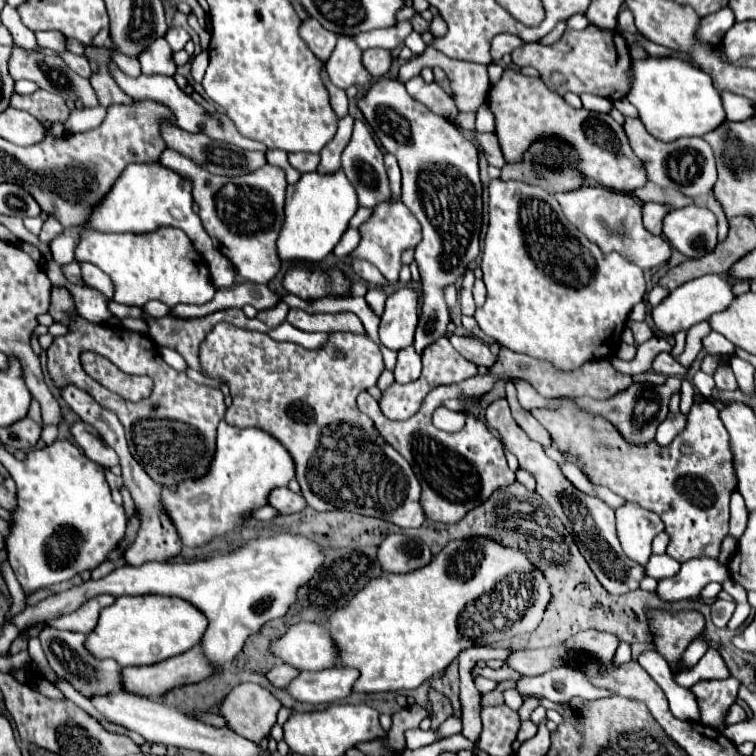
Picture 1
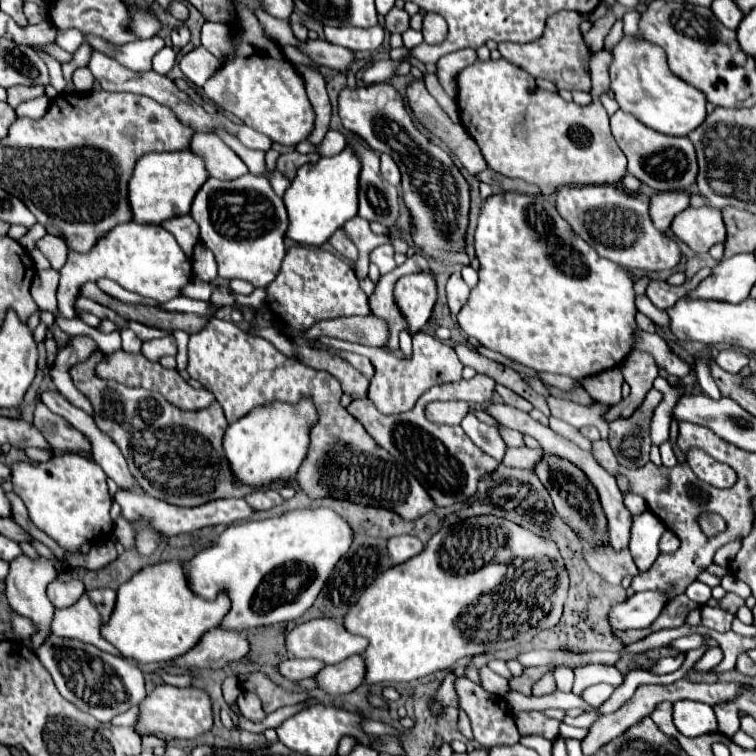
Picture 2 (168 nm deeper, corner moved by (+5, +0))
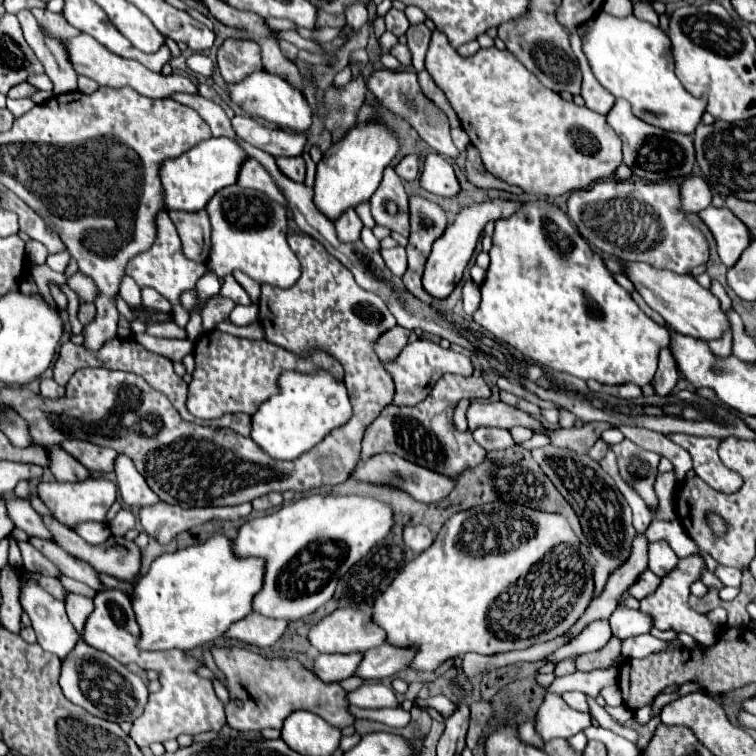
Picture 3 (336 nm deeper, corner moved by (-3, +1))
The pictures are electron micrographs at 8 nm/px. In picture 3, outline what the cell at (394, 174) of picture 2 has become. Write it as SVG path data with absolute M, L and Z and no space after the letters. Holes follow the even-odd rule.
M410 154L410 156L406 156L394 170L396 170L396 174L398 174L400 178L404 178L404 180L414 180L414 178L418 178L418 174L420 174L420 164L422 164L420 156L418 156L418 154Z

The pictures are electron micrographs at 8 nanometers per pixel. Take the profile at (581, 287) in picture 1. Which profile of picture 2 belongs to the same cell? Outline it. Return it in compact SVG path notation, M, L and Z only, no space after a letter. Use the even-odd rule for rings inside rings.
M500 191L484 199L474 243L480 261L480 281L456 315L464 335L476 337L484 347L534 371L568 375L572 379L584 379L592 373L618 367L632 351L636 305L634 283L628 271L600 257L590 243L572 231L568 221L560 217L544 195Z

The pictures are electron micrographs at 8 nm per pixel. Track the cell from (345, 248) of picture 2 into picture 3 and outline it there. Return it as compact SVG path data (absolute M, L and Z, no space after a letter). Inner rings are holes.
M354 208L344 210L344 214L340 218L336 218L336 232L340 236L340 240L344 242L358 242L360 240L360 230L362 230L362 220L358 218Z

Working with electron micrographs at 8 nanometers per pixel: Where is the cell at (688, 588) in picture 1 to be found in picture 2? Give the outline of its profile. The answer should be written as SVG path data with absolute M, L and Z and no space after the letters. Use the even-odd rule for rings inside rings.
M642 591L628 597L628 601L616 605L610 613L610 623L618 631L626 629L644 629L650 627L652 621L662 613L668 603L670 593L662 591Z

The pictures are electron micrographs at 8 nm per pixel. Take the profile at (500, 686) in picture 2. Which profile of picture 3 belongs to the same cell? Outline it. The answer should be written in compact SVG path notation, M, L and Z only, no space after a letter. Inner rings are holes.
M616 668L592 670L592 672L574 672L574 674L556 678L552 682L552 686L548 686L548 690L556 692L556 694L564 694L568 690L578 690L586 696L596 698L604 686L616 684L616 676L618 676Z

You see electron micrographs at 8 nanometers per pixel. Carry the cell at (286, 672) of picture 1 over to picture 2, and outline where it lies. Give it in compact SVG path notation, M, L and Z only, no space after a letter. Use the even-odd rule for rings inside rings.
M286 659L286 661L282 661L278 665L282 677L286 677L288 681L314 677L322 667L324 667L324 663L322 661L314 661L314 659Z

